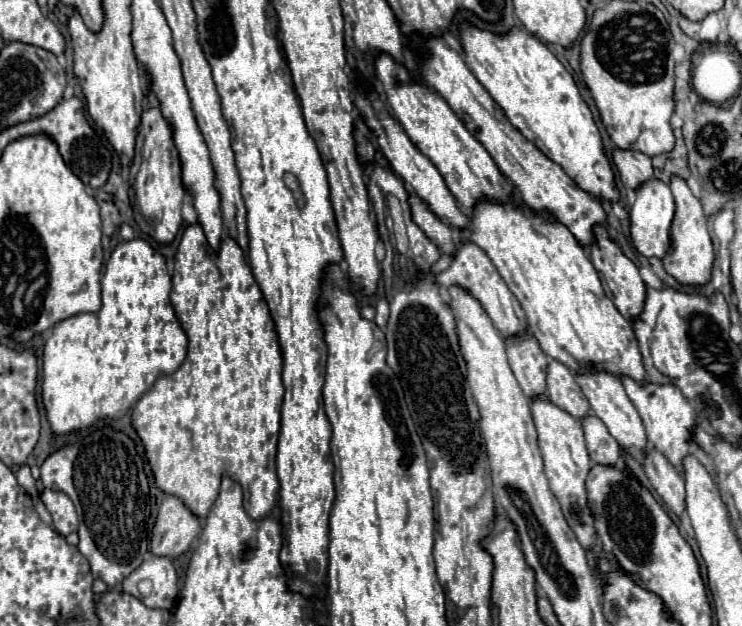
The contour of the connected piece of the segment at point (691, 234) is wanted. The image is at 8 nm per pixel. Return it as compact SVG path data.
M672 177L670 189L676 199L676 215L672 221L672 247L662 259L664 269L682 285L702 287L712 279L712 265L714 265L714 247L710 233L706 229L706 215L702 211L700 201L692 195L686 181L680 177Z

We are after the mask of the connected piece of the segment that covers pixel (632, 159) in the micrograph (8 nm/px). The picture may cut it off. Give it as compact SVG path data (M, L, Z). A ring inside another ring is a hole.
M616 149L614 151L614 163L620 171L620 179L626 185L626 189L638 189L642 183L654 179L652 161L644 153L630 151L630 149L628 151Z

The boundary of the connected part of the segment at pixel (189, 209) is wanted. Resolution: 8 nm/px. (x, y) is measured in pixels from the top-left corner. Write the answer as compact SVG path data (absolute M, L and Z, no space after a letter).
M187 191L185 192L182 217L187 224L193 224L197 222L197 214L193 207L193 197Z

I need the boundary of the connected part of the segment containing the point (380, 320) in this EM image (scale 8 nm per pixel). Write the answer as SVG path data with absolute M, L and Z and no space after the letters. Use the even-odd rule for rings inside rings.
M380 299L376 303L376 319L374 319L374 323L380 329L384 329L386 327L386 321L388 321L388 303L386 303L386 299Z

